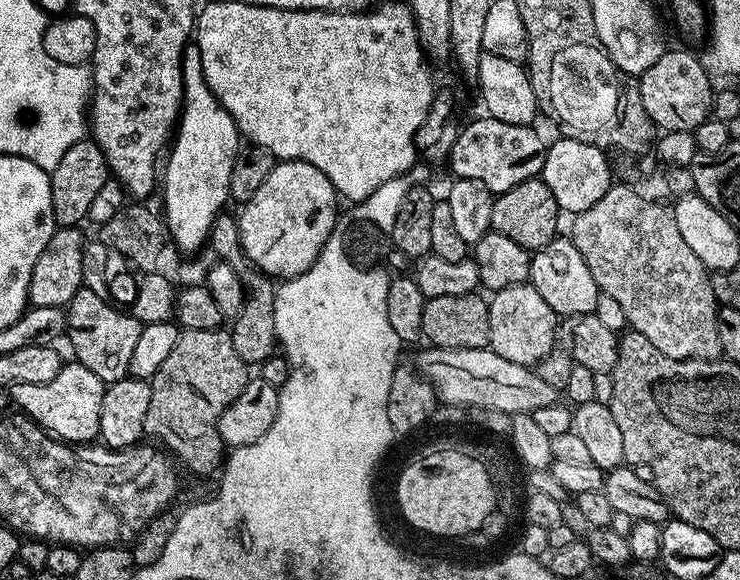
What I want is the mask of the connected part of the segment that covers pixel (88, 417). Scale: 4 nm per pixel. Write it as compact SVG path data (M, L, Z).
M78 362L65 363L50 378L50 382L26 382L10 388L10 400L20 407L19 411L30 420L35 420L45 432L72 446L84 446L95 441L100 434L102 398L105 385L98 374L86 370Z

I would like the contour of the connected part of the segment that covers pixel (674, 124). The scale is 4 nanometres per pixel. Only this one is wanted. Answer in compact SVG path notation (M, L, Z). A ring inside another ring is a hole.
M669 47L654 66L638 77L642 106L646 106L646 114L650 114L657 129L695 133L696 128L712 116L714 87L711 79L713 77L699 55L684 48Z

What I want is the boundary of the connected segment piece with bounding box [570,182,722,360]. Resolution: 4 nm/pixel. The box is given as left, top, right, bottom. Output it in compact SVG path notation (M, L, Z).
M616 182L613 183L610 190L606 190L606 194L602 194L602 198L598 198L598 202L594 202L594 206L590 206L590 210L579 213L573 220L576 221L572 224L570 239L574 242L574 246L578 246L578 254L582 254L582 258L586 258L586 266L590 266L590 274L594 274L594 282L600 288L601 293L614 298L614 302L618 302L618 306L622 306L622 314L626 314L629 329L646 334L646 338L650 338L652 345L658 346L658 350L662 350L662 354L667 354L669 358L678 358L679 360L721 359L722 353L718 340L718 326L716 325L718 322L718 301L712 289L712 276L704 264L698 262L694 250L690 250L690 246L686 246L686 241L678 231L678 222L674 222L669 209L666 210L662 205L655 204L654 201L647 200L644 196L639 196L636 190L633 190L629 185Z

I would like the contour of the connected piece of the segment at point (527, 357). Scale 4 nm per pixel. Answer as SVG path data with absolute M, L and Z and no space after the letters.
M531 282L518 286L506 286L506 290L491 293L488 300L490 310L490 342L492 351L502 354L510 362L535 366L558 344L558 317L534 290Z

